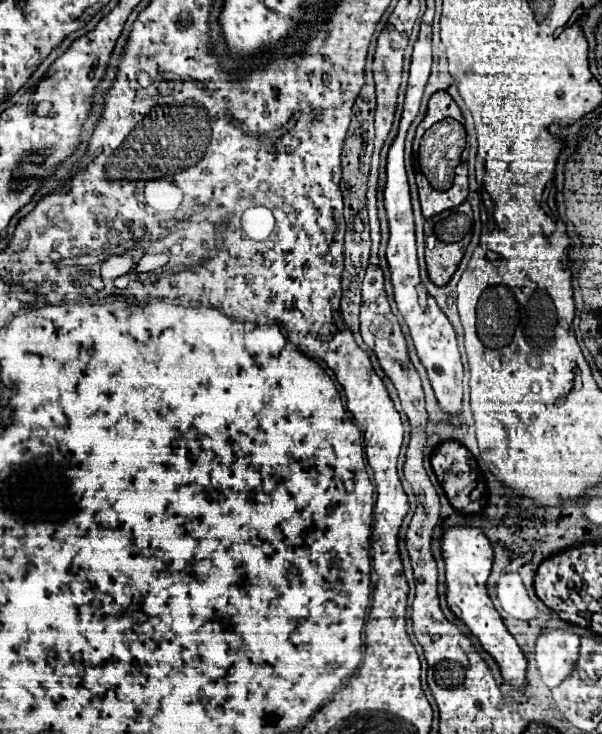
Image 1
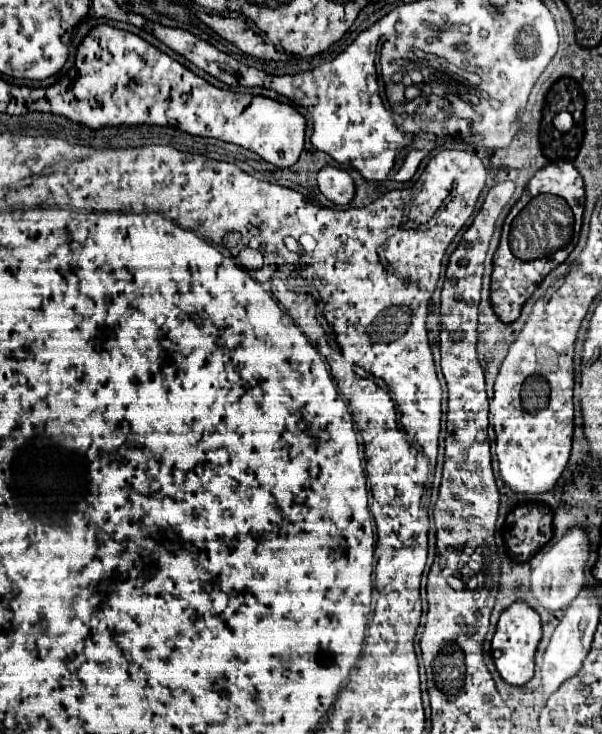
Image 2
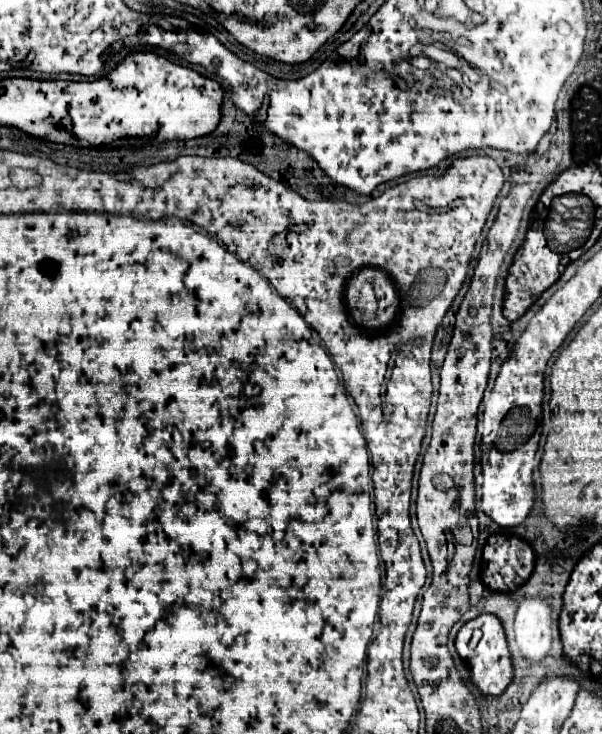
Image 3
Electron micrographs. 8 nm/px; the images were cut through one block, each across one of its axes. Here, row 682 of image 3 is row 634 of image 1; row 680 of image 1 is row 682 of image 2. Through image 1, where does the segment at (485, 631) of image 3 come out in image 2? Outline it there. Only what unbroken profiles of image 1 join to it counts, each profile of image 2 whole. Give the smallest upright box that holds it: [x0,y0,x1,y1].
[492,600,542,686]

